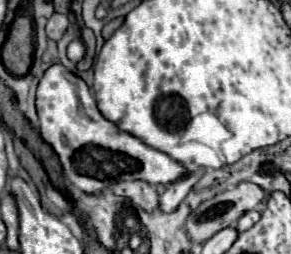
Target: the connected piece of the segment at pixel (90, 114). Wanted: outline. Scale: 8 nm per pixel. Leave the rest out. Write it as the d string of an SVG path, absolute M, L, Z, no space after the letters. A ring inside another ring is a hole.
M59 62L49 66L39 80L37 116L41 138L59 156L65 184L71 184L85 194L99 194L123 180L143 180L155 186L173 182L185 174L185 168L167 154L145 146L135 136L119 130L113 122L107 122L97 110L87 84Z

